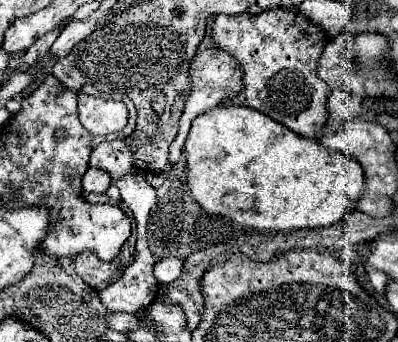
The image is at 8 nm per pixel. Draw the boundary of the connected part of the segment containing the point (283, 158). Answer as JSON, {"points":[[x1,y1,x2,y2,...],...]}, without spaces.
{"points":[[217,106,199,114,185,140,187,186,199,206,211,214,229,216,241,226,269,232,287,232,297,228,323,228,339,222,349,208,355,206,365,188,361,164,349,160,341,152,323,148,317,140,305,140,271,120,269,116,247,106]]}

